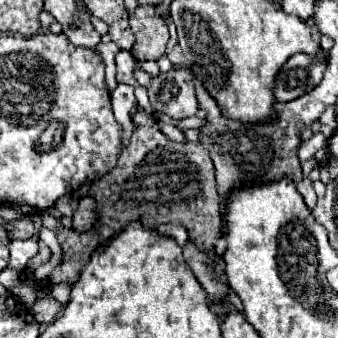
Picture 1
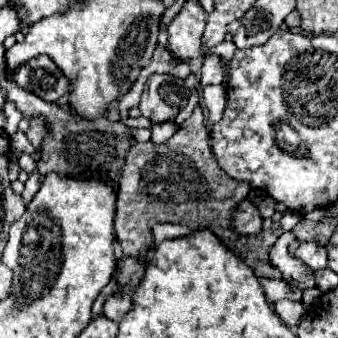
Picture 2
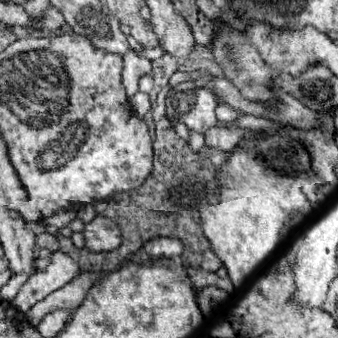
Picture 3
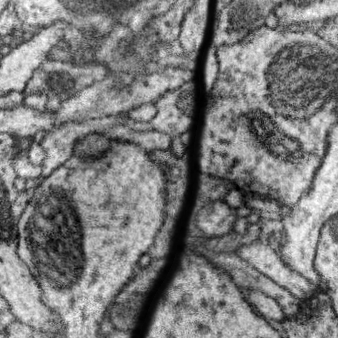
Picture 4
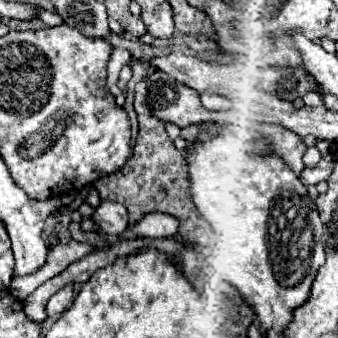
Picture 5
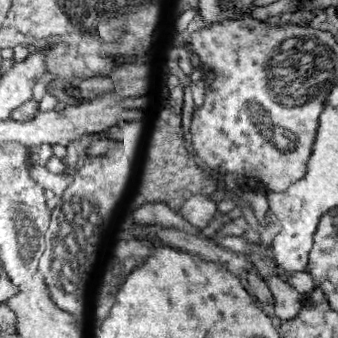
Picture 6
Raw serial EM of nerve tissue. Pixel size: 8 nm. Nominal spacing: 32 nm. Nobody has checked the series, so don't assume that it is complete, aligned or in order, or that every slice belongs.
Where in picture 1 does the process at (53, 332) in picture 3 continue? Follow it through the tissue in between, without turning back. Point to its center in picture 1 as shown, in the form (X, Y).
(44, 310)

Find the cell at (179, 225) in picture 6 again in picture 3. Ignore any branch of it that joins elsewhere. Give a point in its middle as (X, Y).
(165, 248)

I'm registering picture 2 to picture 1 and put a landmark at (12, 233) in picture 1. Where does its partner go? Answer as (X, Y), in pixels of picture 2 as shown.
(325, 233)

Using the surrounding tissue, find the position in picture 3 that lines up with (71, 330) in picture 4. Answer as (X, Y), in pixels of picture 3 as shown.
(261, 314)

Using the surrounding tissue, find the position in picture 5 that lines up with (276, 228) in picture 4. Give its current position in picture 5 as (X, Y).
(48, 226)

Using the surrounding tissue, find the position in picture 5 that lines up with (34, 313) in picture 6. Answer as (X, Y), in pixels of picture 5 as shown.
(321, 306)

